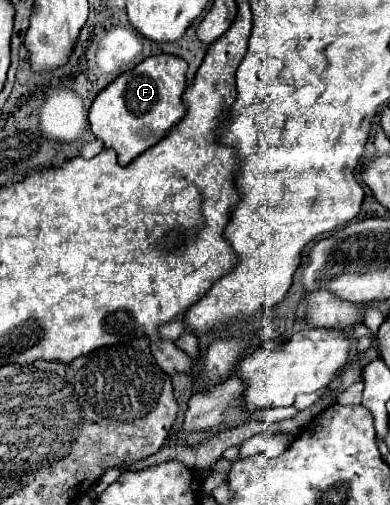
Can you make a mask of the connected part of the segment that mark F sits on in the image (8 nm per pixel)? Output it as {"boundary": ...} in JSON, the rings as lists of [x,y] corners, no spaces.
{"boundary":[[[173,55],[147,57],[135,69],[121,73],[109,87],[105,87],[95,97],[95,101],[93,101],[91,109],[89,109],[91,131],[93,131],[93,135],[97,139],[101,139],[105,143],[107,149],[113,149],[117,153],[119,165],[127,165],[137,155],[141,155],[143,151],[147,151],[149,147],[153,147],[183,117],[185,105],[183,105],[181,95],[183,95],[183,91],[187,87],[185,73],[187,73],[187,63],[183,59],[179,59],[179,57],[173,57]]]}

